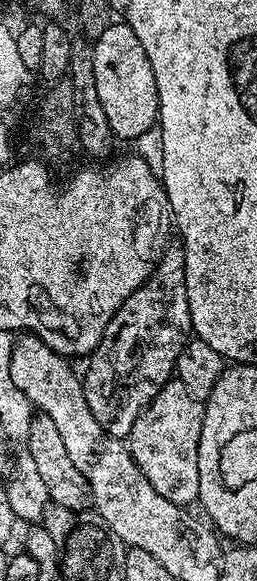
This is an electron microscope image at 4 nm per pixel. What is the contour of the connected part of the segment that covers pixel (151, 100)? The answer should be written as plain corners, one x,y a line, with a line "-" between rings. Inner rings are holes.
111,23
98,34
92,46
96,91
99,92
100,106
107,115
108,127
115,138
123,137
128,143
133,142
140,132
138,117
146,113
150,123
158,120
158,92
156,79
152,75
152,63
148,63
148,55
144,47
140,47
136,31
124,23
-
142,101
146,101
146,105

